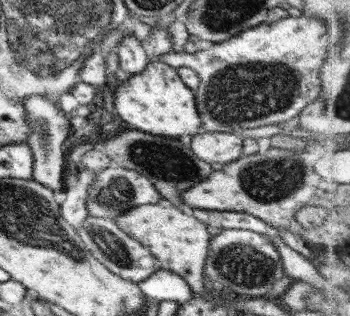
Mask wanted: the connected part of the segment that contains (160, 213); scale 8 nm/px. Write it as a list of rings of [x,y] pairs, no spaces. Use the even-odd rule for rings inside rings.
[[[161,203],[142,204],[119,213],[114,223],[121,232],[139,244],[148,247],[149,252],[156,258],[159,269],[178,274],[188,284],[191,292],[207,296],[203,287],[203,268],[209,246],[210,235],[207,234],[206,225],[179,212],[177,208],[163,208]]]

